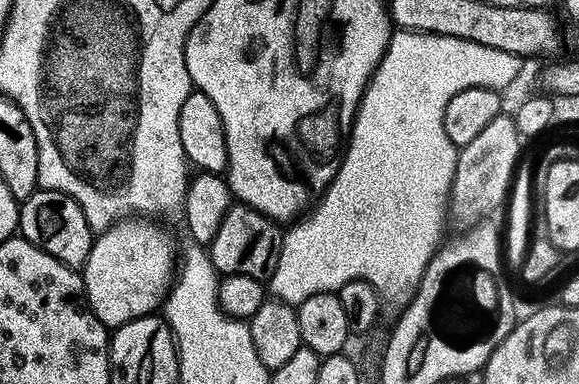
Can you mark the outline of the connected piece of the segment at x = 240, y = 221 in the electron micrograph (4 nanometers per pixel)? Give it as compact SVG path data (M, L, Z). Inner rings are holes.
M233 204L223 216L213 242L207 246L209 259L218 275L251 276L264 283L272 278L275 264L279 264L282 237L282 227L266 214L244 204Z

